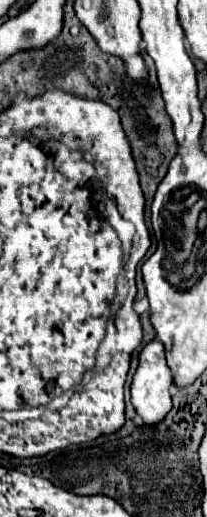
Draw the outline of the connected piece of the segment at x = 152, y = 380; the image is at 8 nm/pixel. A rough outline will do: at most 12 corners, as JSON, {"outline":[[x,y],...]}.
{"outline":[[153,338],[139,352],[131,402],[147,424],[171,410],[173,374]]}

